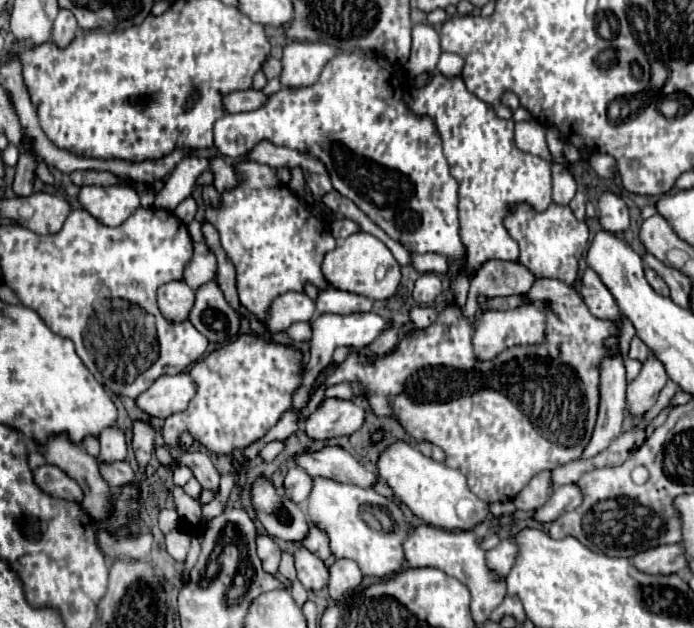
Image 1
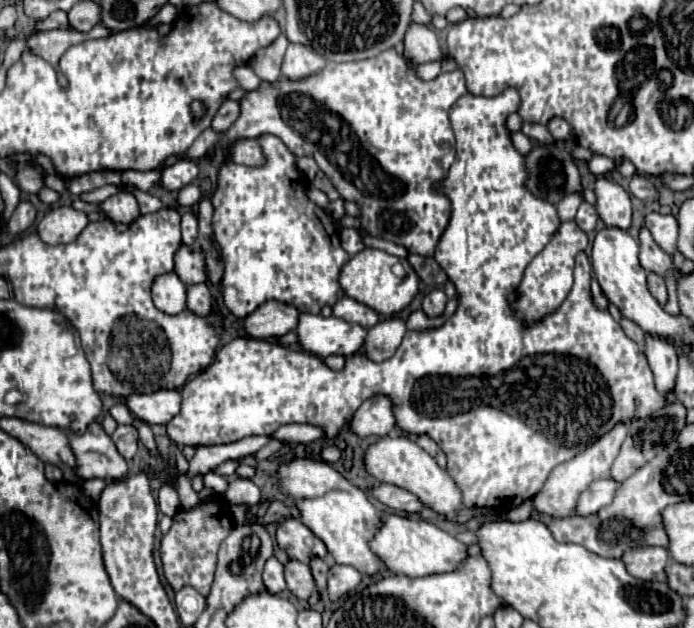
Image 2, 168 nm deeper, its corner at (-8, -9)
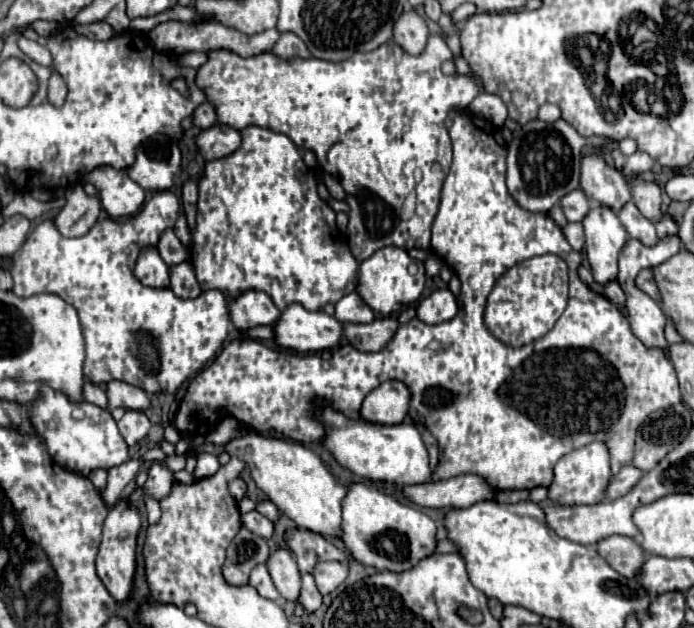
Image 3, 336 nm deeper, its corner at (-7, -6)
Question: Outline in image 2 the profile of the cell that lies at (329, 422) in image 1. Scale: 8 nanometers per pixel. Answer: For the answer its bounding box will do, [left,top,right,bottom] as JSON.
[348,396,394,438]

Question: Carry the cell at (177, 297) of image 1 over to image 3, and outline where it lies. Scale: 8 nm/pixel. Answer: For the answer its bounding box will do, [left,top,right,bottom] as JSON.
[133,245,169,287]

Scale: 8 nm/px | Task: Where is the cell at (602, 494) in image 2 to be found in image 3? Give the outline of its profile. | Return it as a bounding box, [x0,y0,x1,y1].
[605,465,643,499]

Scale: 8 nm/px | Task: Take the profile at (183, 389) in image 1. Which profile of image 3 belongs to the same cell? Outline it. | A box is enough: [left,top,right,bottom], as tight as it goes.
[105,381,149,411]

